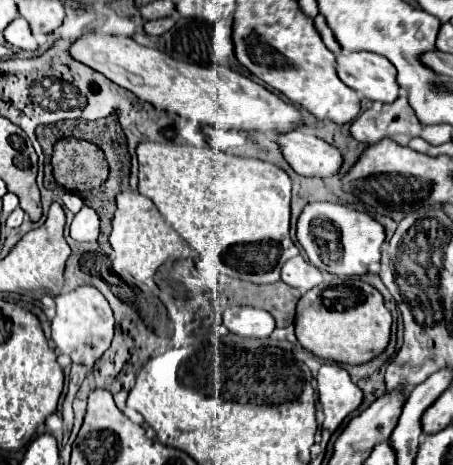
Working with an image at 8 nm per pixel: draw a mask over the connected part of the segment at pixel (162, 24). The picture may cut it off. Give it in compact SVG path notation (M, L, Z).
M168 16L168 18L158 18L158 20L146 22L146 24L144 24L144 30L146 30L148 34L160 36L160 34L164 34L172 24L174 24L174 18L172 18L172 16Z

